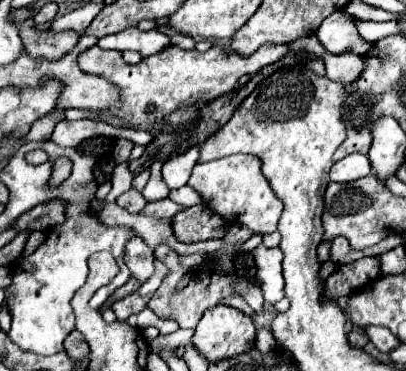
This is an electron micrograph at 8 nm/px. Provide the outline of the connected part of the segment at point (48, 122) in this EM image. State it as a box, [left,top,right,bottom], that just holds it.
[25,109,65,141]

